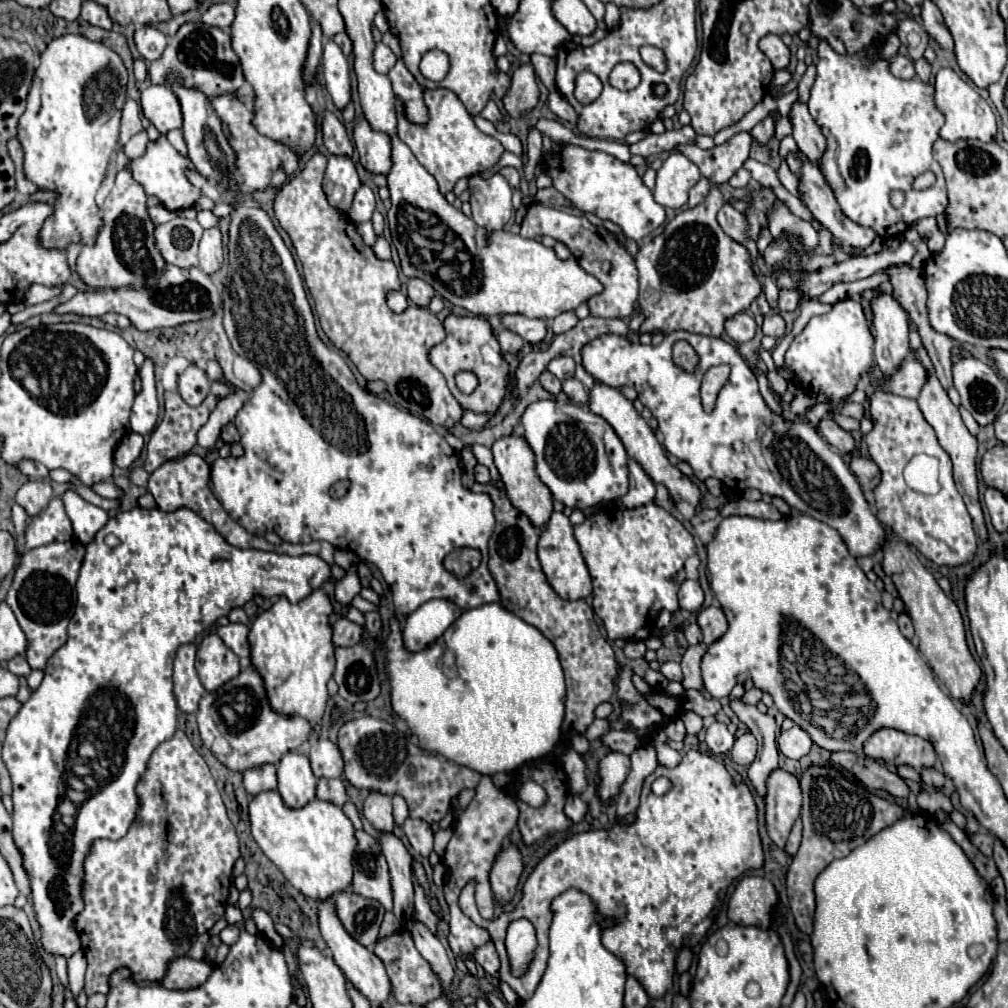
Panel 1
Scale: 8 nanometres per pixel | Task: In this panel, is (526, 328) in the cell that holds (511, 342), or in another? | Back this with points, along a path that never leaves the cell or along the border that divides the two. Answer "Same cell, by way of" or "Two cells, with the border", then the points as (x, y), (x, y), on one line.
Two cells, with the border (500, 327), (509, 329), (510, 331), (513, 331), (514, 333), (520, 335), (520, 337), (524, 339), (524, 341), (526, 342), (526, 345)

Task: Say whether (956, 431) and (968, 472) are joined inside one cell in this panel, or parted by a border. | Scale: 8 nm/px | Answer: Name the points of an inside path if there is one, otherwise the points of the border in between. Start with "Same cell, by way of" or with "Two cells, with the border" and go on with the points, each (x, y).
Same cell, by way of (963, 451)

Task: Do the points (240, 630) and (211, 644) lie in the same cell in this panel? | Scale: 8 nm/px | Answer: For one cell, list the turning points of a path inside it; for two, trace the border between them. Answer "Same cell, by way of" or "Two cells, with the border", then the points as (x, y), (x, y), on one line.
Two cells, with the border (216, 631), (217, 634), (220, 636), (220, 639), (222, 639), (222, 641), (224, 641), (224, 643), (239, 657), (239, 660), (243, 662)

